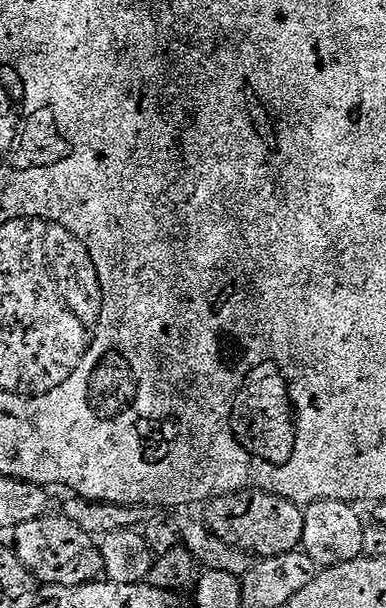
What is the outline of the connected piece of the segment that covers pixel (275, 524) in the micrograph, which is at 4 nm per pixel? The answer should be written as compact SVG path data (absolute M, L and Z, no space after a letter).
M261 490L220 494L206 503L205 510L205 525L213 536L256 559L294 554L302 547L303 510L275 494L265 494Z

